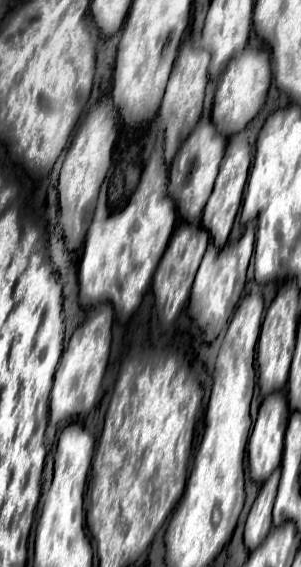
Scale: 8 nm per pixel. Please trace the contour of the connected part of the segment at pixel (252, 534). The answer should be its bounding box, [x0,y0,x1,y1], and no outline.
[243,469,281,549]

